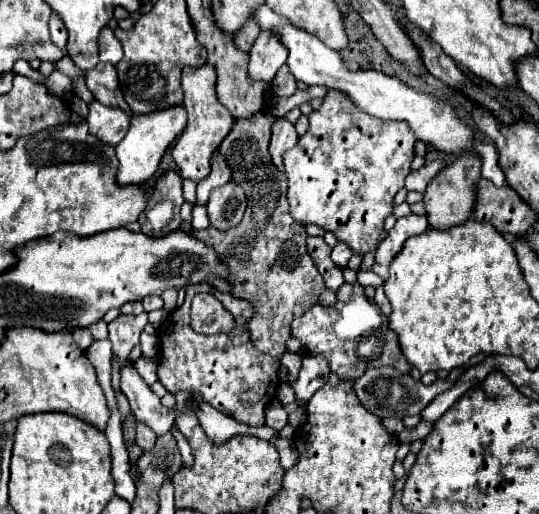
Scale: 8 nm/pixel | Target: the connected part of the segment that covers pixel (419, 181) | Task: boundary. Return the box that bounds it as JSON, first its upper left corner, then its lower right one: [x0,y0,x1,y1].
[404,158,444,192]

